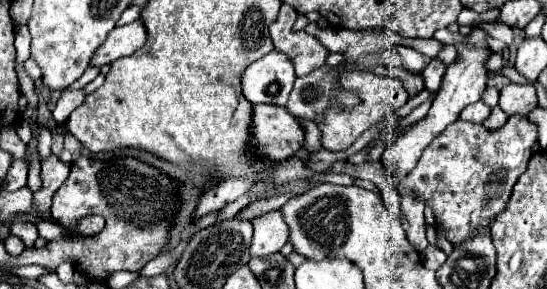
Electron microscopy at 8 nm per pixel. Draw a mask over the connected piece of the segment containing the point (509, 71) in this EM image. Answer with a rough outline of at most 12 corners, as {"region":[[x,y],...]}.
{"region":[[513,67],[498,72],[489,71],[489,79],[496,73],[505,75],[514,83],[526,84],[528,80]]}

